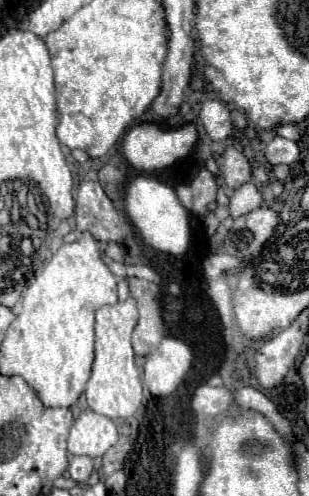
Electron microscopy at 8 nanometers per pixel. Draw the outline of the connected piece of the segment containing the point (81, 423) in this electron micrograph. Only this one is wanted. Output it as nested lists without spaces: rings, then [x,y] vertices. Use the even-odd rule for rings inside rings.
[[[81,410],[69,432],[69,452],[75,456],[103,456],[119,440],[117,426],[111,418],[93,410]]]

